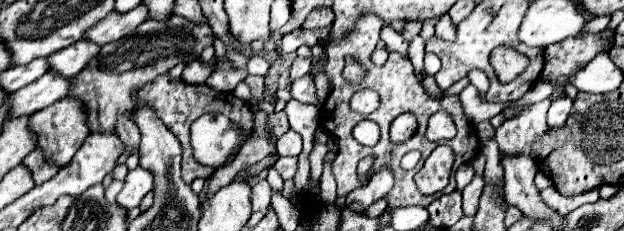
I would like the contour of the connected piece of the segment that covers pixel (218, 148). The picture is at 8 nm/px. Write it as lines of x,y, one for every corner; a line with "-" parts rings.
204,114
190,126
192,156
202,166
224,166
248,140
250,134
246,134
224,114

